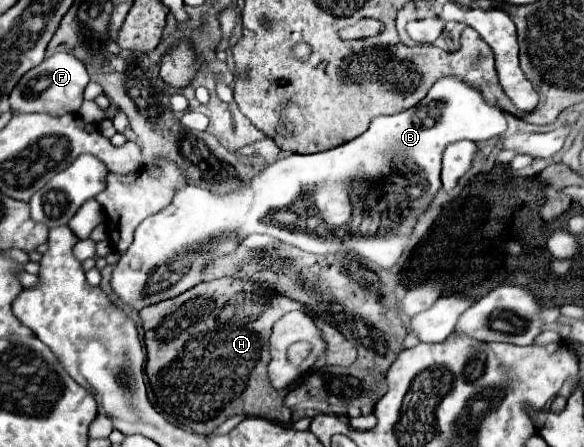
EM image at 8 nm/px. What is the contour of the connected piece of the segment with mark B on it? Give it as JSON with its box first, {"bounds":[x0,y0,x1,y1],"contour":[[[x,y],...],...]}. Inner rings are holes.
{"bounds":[111,76,507,312],"contour":[[[447,76],[439,78],[419,106],[393,114],[377,116],[369,130],[351,142],[335,146],[327,152],[317,154],[289,154],[259,170],[249,184],[241,188],[217,194],[201,186],[185,186],[179,190],[169,206],[147,218],[137,230],[135,240],[125,254],[121,254],[111,286],[117,296],[135,312],[145,306],[157,304],[167,298],[175,298],[181,292],[193,288],[203,280],[205,266],[215,258],[227,256],[237,250],[239,242],[249,234],[269,234],[281,242],[313,254],[337,254],[351,252],[359,258],[367,258],[381,268],[397,264],[405,252],[419,214],[429,208],[435,194],[441,188],[441,156],[443,150],[457,140],[489,140],[500,137],[507,129],[501,110],[487,104],[483,94],[463,82],[461,78]],[[311,218],[319,218],[323,224],[307,224]]]}

